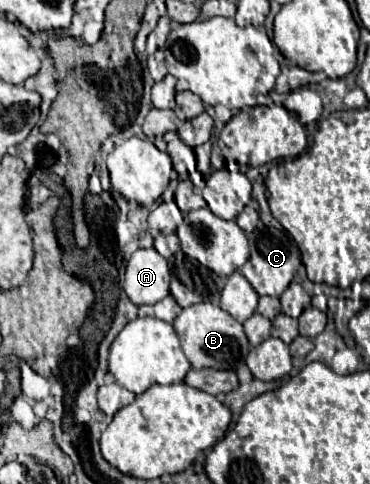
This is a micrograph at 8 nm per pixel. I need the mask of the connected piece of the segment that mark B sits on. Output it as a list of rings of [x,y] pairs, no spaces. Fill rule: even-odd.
[[[196,303],[182,309],[182,313],[174,319],[174,329],[180,337],[184,355],[188,357],[194,369],[204,369],[204,367],[234,369],[240,361],[246,359],[250,349],[242,325],[236,319],[232,319],[228,313],[224,313],[224,309],[212,303]]]

